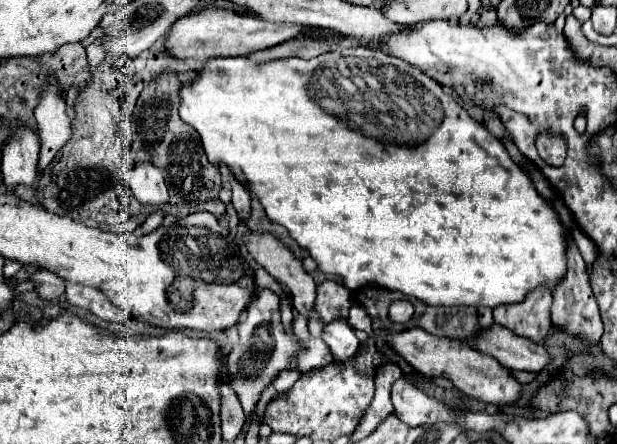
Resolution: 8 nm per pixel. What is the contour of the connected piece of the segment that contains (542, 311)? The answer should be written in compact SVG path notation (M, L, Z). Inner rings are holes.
M547 287L535 289L527 295L525 301L515 305L501 305L493 309L493 319L497 325L511 329L515 335L541 343L551 329L549 309L551 293Z

